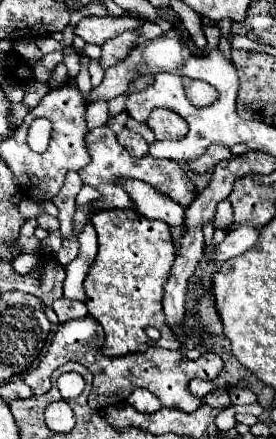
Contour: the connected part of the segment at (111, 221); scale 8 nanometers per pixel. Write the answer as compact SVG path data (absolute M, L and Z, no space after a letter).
M102 210L92 216L92 224L98 234L98 254L94 264L90 266L90 272L84 280L86 290L86 306L88 314L96 318L106 334L106 342L102 346L104 356L124 356L130 352L144 352L148 348L148 336L146 328L154 326L160 330L160 346L168 350L180 350L178 338L166 330L166 322L162 322L162 296L164 296L164 284L166 276L170 274L170 268L174 264L174 244L170 236L170 228L160 220L148 220L142 218L134 210Z

